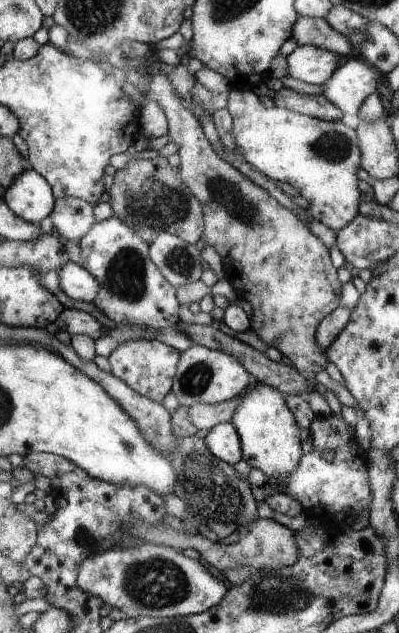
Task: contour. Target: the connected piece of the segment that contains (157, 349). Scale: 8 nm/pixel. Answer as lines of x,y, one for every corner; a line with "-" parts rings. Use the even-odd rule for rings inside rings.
134,340
123,342
112,354
109,354
110,372
123,380
134,392
160,403
170,392
176,376
176,365
181,356
178,349
153,340

